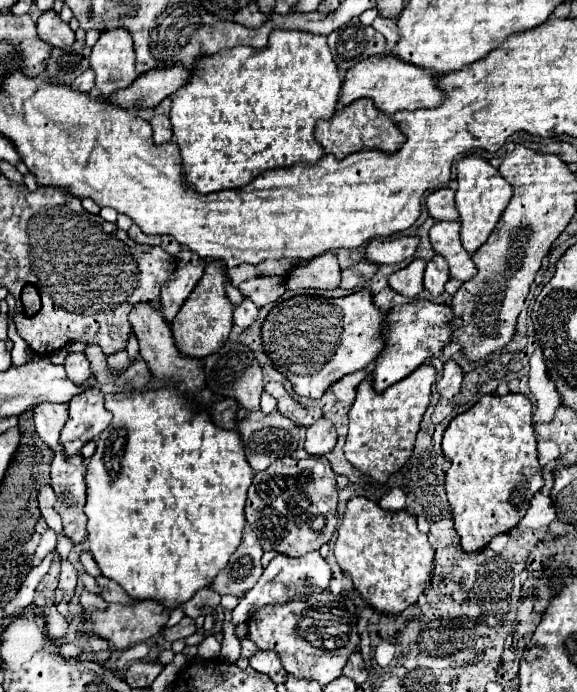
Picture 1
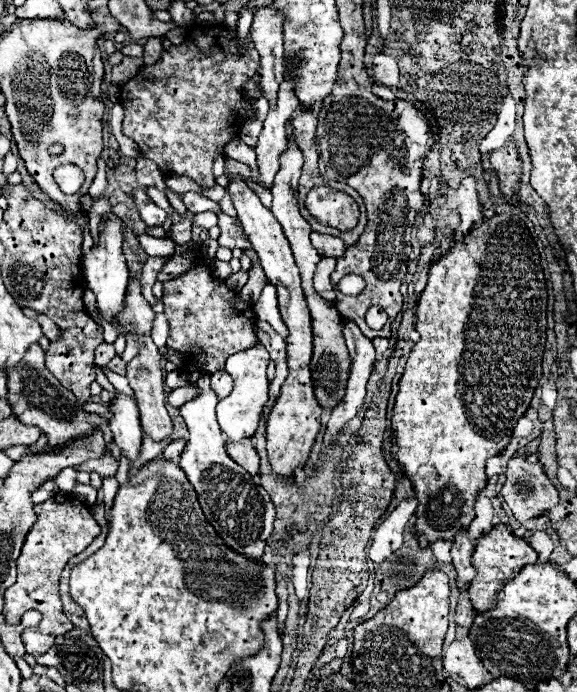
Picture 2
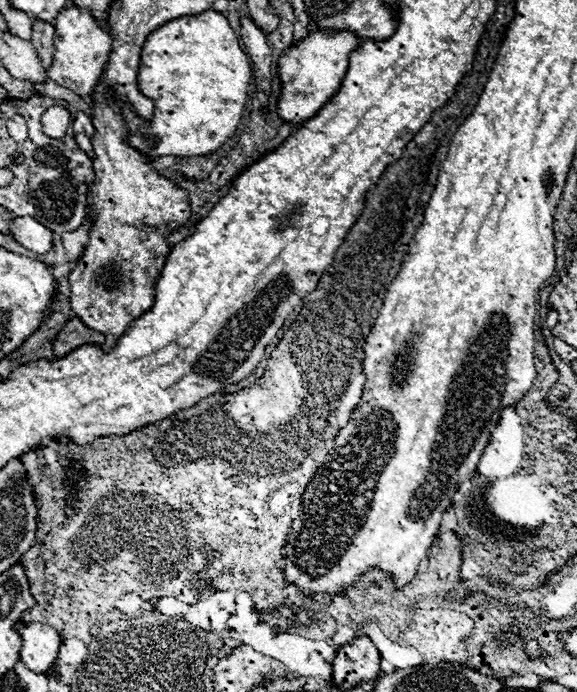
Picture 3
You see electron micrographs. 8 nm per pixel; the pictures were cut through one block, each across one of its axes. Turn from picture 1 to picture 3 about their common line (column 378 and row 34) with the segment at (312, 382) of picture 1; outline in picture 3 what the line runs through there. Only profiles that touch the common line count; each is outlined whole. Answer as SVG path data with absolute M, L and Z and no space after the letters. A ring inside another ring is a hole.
M310 32L308 38L304 38L302 42L298 42L296 46L286 48L278 60L278 76L280 76L280 96L276 102L276 112L278 116L288 122L288 124L302 124L310 118L314 118L318 114L318 110L336 94L336 90L342 84L342 78L346 74L348 68L348 54L352 50L356 50L360 46L360 40L356 36L352 36L350 32Z

